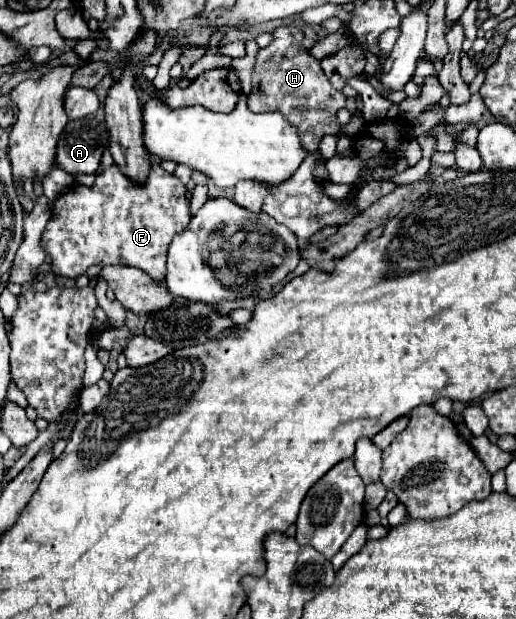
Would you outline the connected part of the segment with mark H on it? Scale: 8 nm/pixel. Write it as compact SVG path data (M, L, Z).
M282 26L274 32L272 44L258 50L248 106L260 106L258 112L268 112L270 106L274 112L282 112L294 126L300 128L300 140L314 152L314 146L320 146L326 134L342 134L336 114L346 108L346 96L328 82L320 62L302 46L302 30L296 26Z

